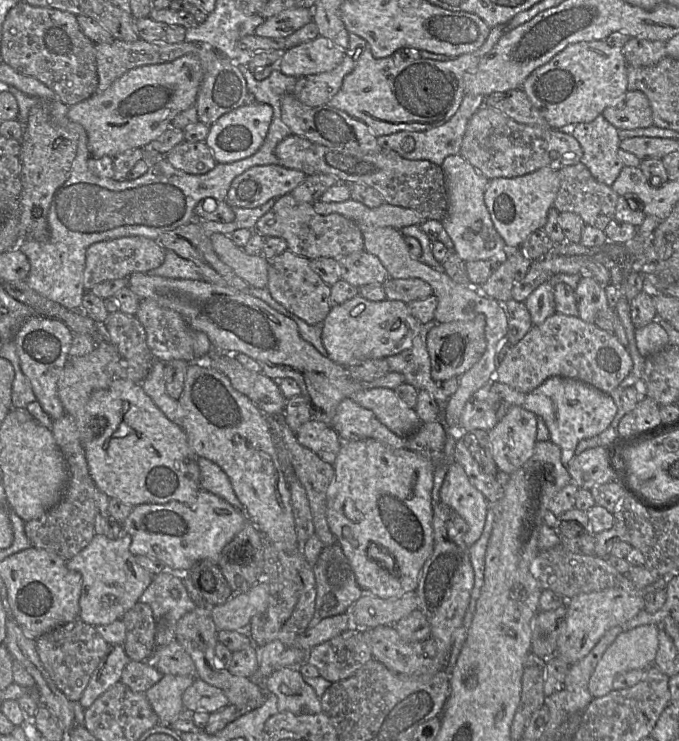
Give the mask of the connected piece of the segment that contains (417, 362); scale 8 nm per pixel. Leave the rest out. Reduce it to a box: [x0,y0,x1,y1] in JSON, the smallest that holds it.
[386,321,448,412]

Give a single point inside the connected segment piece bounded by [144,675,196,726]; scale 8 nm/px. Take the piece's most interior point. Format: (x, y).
(165, 697)

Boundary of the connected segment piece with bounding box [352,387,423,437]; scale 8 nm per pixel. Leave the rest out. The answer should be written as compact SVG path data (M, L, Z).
M367 388L352 396L362 407L372 411L392 432L400 437L414 433L423 423L392 389Z

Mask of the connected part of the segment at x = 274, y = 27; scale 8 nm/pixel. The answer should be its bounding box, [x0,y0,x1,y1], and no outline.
[254,8,312,38]

